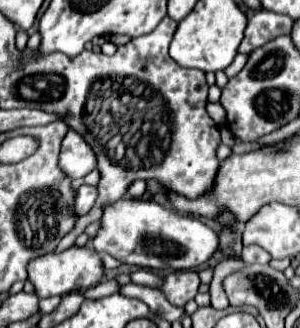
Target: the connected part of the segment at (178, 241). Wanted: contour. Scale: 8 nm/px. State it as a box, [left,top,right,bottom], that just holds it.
[93,197,217,271]

